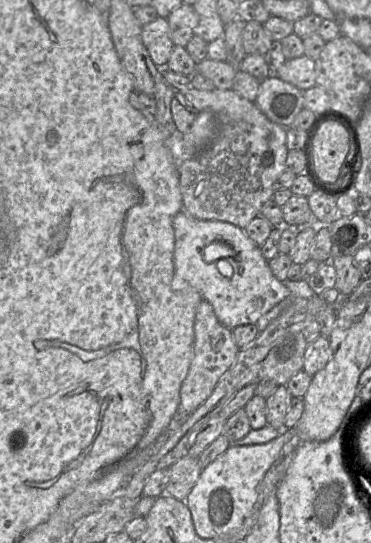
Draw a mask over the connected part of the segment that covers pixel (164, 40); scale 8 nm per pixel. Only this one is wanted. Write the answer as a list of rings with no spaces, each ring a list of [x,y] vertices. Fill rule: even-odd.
[[[158,16],[153,22],[143,25],[142,40],[155,65],[165,68],[175,46],[170,38],[167,19]]]

